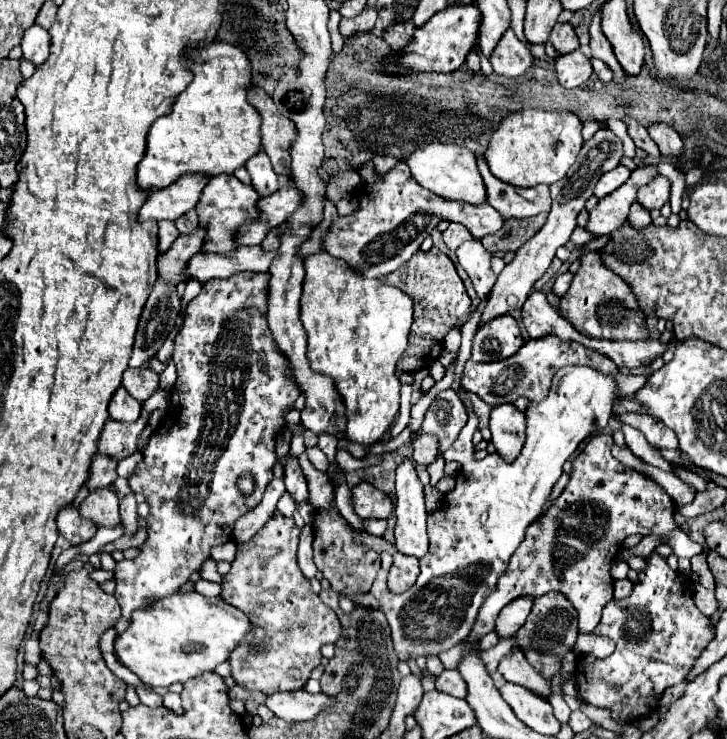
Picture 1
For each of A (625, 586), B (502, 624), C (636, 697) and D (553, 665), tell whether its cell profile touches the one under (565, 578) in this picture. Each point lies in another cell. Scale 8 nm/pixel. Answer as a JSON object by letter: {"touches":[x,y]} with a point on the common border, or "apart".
{"A":{"touches":[613,589]},"B":{"touches":[508,604]},"C":{"touches":[601,613]},"D":{"touches":[568,600]}}

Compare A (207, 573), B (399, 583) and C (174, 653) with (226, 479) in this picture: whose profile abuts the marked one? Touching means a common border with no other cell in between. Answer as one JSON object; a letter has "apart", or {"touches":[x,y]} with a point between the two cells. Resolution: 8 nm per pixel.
{"A":{"touches":[204,563]},"B":"apart","C":{"touches":[152,602]}}

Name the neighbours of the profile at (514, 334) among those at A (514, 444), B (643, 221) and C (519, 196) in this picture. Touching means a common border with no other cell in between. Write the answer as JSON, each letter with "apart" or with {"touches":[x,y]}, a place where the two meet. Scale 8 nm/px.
{"A":"apart","B":"apart","C":"apart"}

